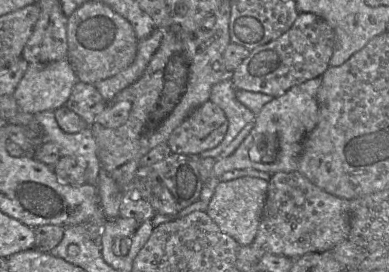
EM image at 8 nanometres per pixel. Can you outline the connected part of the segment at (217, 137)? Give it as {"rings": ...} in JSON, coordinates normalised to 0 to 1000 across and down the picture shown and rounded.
{"rings":[[[535,368],[447,474],[427,526],[445,563],[514,570],[560,537],[584,474],[586,441],[576,408]]]}

